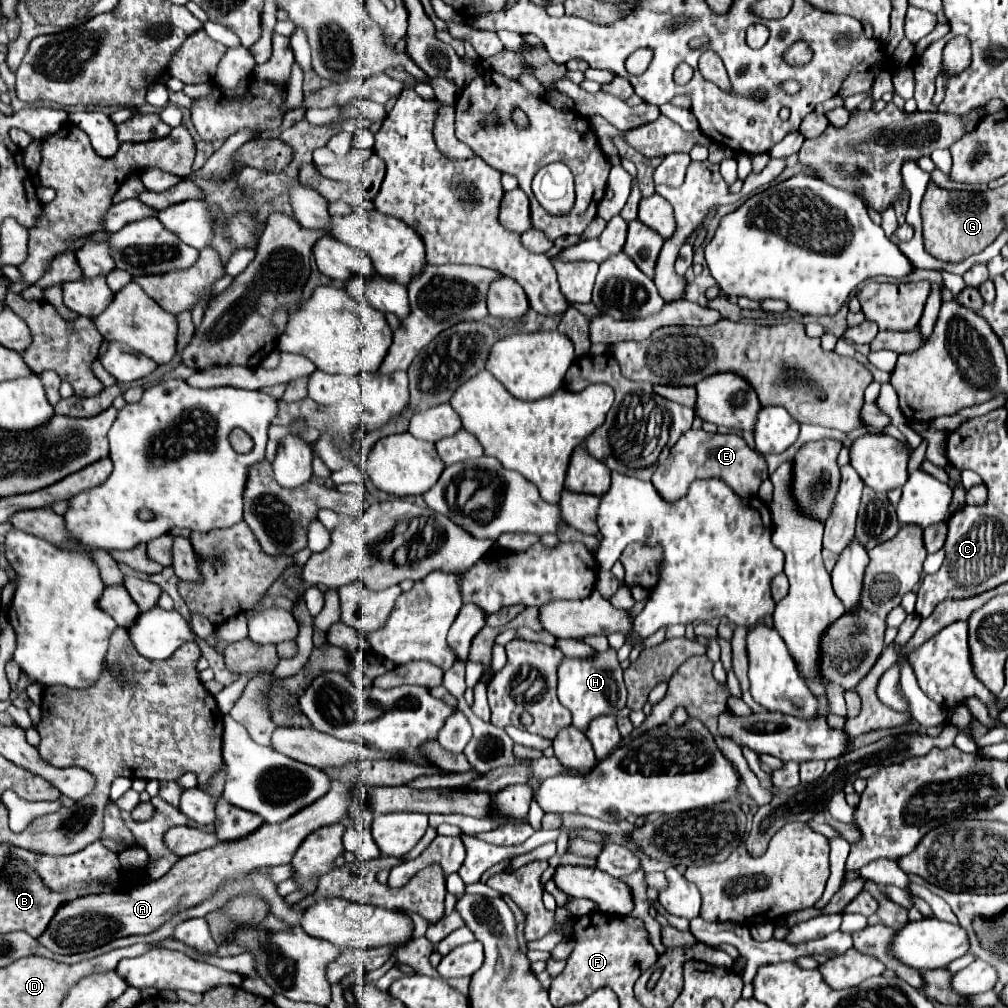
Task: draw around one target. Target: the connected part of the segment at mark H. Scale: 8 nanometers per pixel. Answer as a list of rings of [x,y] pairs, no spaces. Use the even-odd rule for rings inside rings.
[[[608,649],[606,653],[598,653],[596,659],[564,659],[558,667],[558,699],[570,709],[572,725],[582,733],[588,731],[588,725],[596,717],[612,715],[626,707],[626,687],[622,681],[622,669],[616,661],[616,651]]]

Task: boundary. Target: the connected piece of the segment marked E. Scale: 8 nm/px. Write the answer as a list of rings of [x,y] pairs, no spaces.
[[[688,429],[670,449],[668,459],[654,471],[652,483],[662,497],[676,501],[678,497],[686,495],[690,481],[702,477],[722,477],[738,495],[754,497],[760,483],[768,479],[768,465],[764,455],[760,455],[756,449],[750,449],[740,435],[720,435],[706,433],[704,429]]]

